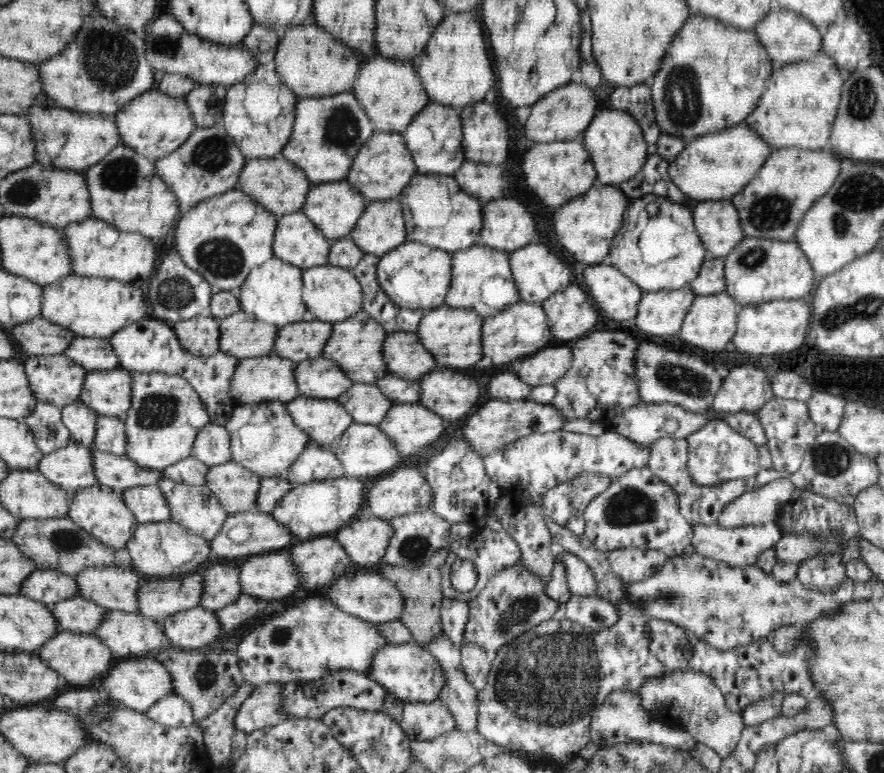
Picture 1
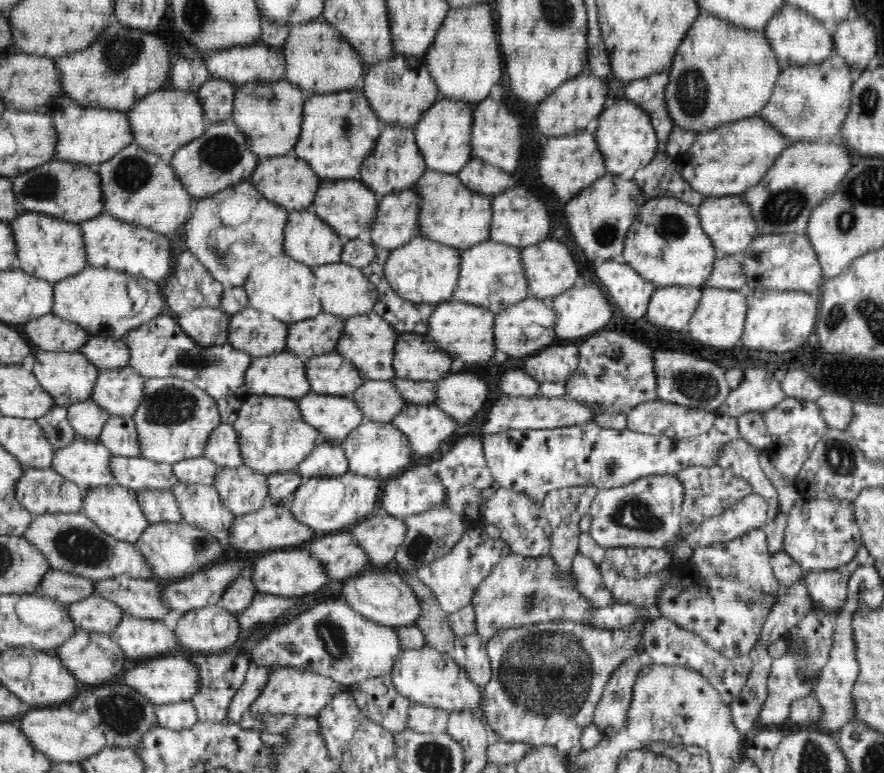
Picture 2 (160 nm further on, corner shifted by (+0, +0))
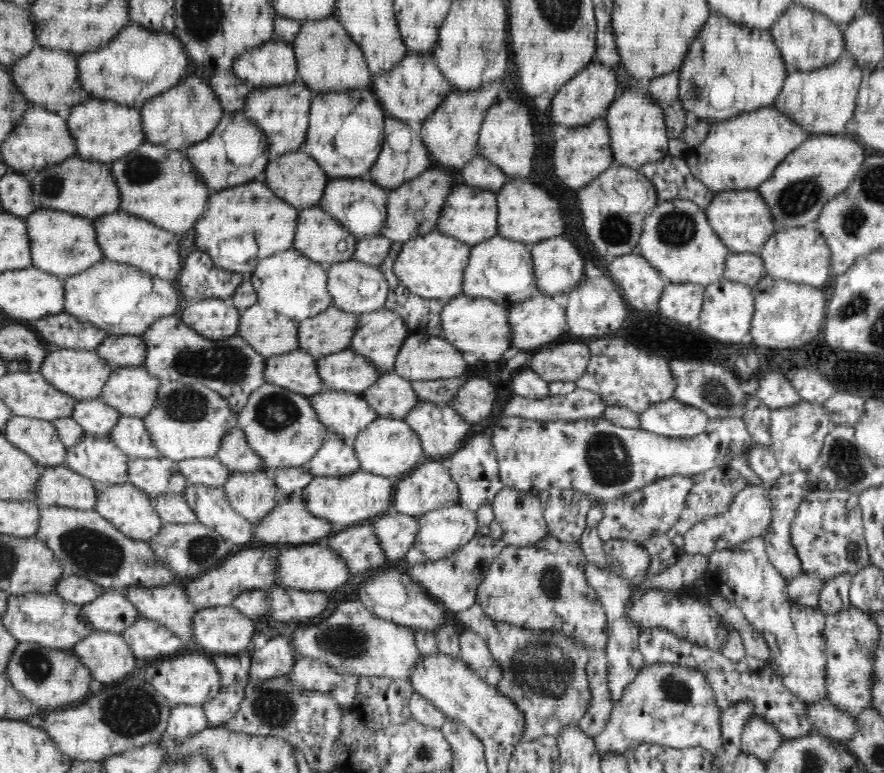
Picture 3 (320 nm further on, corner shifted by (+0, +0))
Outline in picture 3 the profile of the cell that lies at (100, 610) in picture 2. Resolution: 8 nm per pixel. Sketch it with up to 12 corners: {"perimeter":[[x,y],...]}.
{"perimeter":[[106,590],[82,605],[96,631],[122,633],[138,609],[118,591]]}

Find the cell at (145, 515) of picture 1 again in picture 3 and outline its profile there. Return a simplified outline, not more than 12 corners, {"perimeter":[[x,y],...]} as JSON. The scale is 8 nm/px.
{"perimeter":[[183,495],[151,500],[163,523],[191,524],[196,514]]}

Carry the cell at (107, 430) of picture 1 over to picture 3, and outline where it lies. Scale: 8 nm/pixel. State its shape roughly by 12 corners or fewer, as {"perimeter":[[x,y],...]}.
{"perimeter":[[121,415],[106,436],[126,456],[158,458],[141,418]]}

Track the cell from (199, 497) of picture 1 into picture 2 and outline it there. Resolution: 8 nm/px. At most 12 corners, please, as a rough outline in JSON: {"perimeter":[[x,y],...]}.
{"perimeter":[[176,482],[183,521],[227,543],[236,516],[214,485]]}

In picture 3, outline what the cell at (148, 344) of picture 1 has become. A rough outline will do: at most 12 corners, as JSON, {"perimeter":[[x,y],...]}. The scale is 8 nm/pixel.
{"perimeter":[[180,315],[142,337],[161,382],[206,386],[236,415],[266,383],[266,358],[238,334],[210,340]]}

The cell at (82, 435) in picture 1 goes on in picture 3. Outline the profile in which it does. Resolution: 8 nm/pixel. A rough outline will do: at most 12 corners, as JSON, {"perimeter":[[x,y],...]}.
{"perimeter":[[101,397],[77,401],[72,418],[105,438],[121,417]]}

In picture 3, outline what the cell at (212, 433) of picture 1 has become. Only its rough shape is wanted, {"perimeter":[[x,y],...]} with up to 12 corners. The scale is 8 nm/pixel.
{"perimeter":[[238,426],[222,438],[216,457],[231,472],[260,470],[262,459]]}

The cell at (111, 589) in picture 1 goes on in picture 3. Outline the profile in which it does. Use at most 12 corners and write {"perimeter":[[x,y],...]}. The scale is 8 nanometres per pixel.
{"perimeter":[[180,585],[122,592],[138,616],[156,620],[185,643],[200,609]]}

